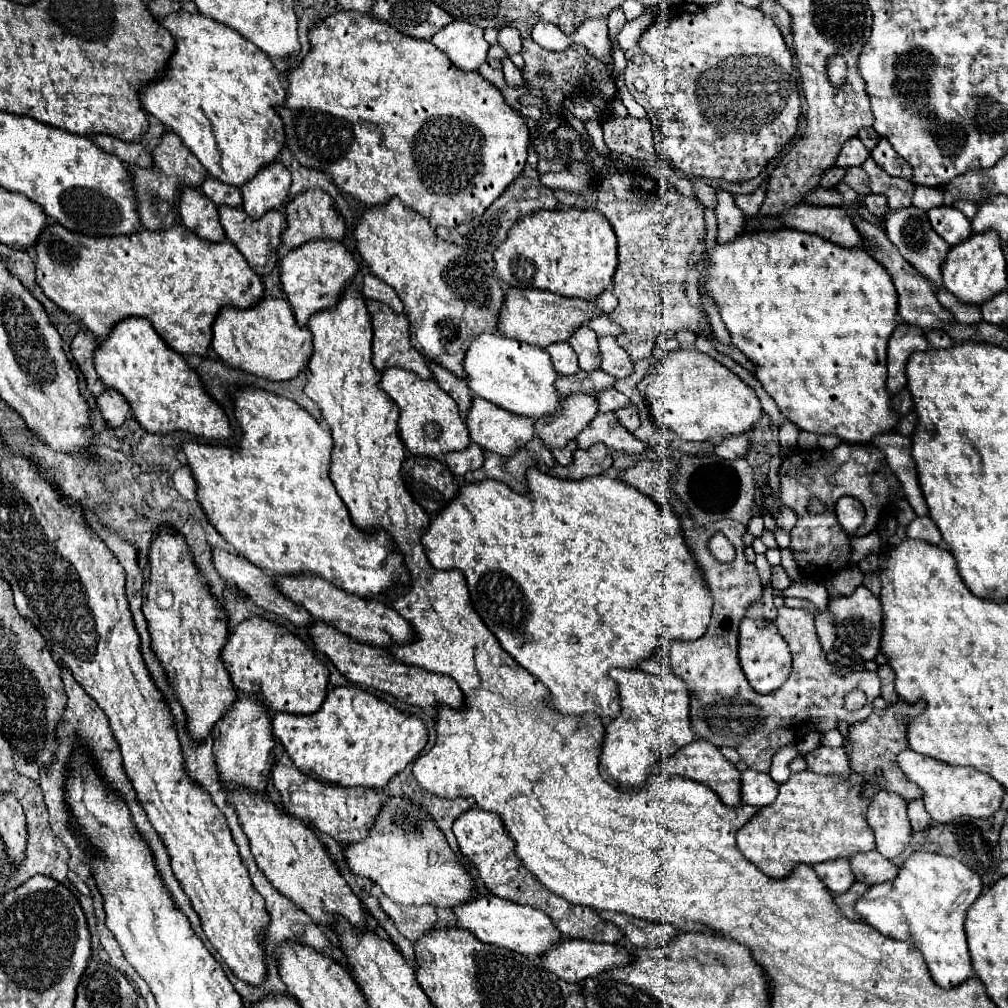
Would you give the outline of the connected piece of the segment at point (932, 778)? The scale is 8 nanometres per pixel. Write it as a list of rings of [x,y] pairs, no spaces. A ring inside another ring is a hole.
[[[911,748],[897,754],[897,764],[905,772],[905,776],[923,790],[925,810],[939,824],[951,822],[961,816],[989,818],[1001,806],[1003,786],[999,782],[995,782],[991,776],[987,776],[975,768],[957,768],[957,766],[939,762],[935,758],[917,754]]]

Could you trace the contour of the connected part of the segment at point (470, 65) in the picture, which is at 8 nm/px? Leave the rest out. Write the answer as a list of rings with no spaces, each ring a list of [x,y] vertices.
[[[453,20],[449,26],[443,26],[431,42],[463,72],[477,70],[487,60],[489,44],[483,38],[483,28],[463,20]]]

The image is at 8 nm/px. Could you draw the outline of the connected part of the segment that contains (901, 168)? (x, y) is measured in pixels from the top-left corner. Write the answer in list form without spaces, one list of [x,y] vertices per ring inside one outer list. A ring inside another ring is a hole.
[[[879,138],[877,146],[871,152],[871,158],[891,176],[903,176],[903,178],[911,178],[911,166],[907,166],[907,162],[903,162],[903,158],[899,158],[899,154],[895,154],[893,146],[887,142],[887,138]]]

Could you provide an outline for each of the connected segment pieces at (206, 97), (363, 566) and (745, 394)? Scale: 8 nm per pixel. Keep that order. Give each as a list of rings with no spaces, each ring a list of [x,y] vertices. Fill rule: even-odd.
[[[179,10],[159,20],[159,24],[171,32],[175,50],[163,74],[153,82],[143,84],[139,90],[145,112],[153,114],[167,130],[175,132],[183,146],[199,158],[213,178],[225,184],[243,186],[261,166],[273,162],[283,146],[283,122],[275,112],[275,106],[281,106],[285,100],[285,84],[279,70],[271,64],[265,52],[261,52],[247,38],[239,36],[237,30],[203,14]]]
[[[241,386],[233,392],[235,418],[241,426],[241,444],[199,444],[183,442],[181,450],[187,456],[187,464],[197,482],[197,500],[207,514],[209,522],[243,558],[255,566],[269,570],[273,576],[285,574],[321,574],[337,588],[357,596],[385,594],[397,582],[407,582],[407,570],[403,558],[395,550],[395,542],[387,532],[363,534],[351,524],[349,510],[341,504],[341,498],[329,480],[329,462],[333,440],[309,412],[289,398],[275,396],[255,386]]]
[[[675,350],[657,362],[649,374],[637,384],[641,398],[647,402],[651,416],[659,428],[675,432],[683,440],[721,440],[733,434],[747,432],[763,414],[759,398],[737,374],[719,364],[715,358],[699,350]]]

